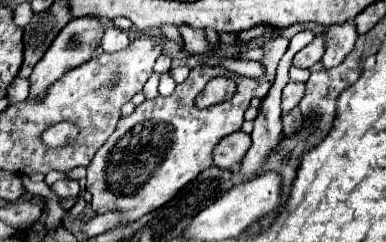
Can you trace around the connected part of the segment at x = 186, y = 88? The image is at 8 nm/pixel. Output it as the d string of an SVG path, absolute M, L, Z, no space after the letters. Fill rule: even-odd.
M286 37L266 39L264 57L260 59L264 67L262 79L236 75L220 65L196 65L190 69L190 75L184 83L176 85L174 93L168 97L156 97L152 101L144 101L134 109L132 115L122 117L116 125L116 131L110 139L98 149L92 163L88 165L86 189L92 193L92 209L94 213L120 211L120 225L128 225L138 221L146 213L168 203L186 183L196 179L204 169L212 165L212 151L216 143L234 131L238 131L244 123L244 111L250 105L252 97L264 97L276 77L276 65L284 51L288 49ZM218 77L230 77L236 81L238 91L230 101L214 105L210 109L198 109L194 105L196 95L204 89L204 85Z

